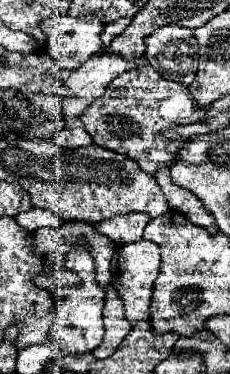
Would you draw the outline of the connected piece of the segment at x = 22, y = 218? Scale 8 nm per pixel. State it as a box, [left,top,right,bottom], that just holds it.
[16,209,64,231]

